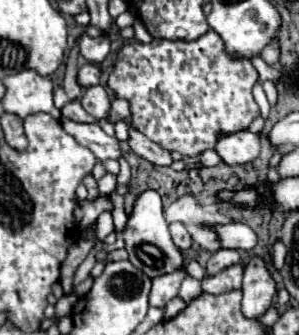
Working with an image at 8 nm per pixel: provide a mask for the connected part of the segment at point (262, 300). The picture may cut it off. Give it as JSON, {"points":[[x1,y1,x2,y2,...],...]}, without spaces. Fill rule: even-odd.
{"points":[[253,257,249,261,249,265,245,267,241,291,243,291,243,301,241,301,243,315,247,319,259,319,261,315,265,315,277,291,275,291,275,281,265,269,263,259]]}

